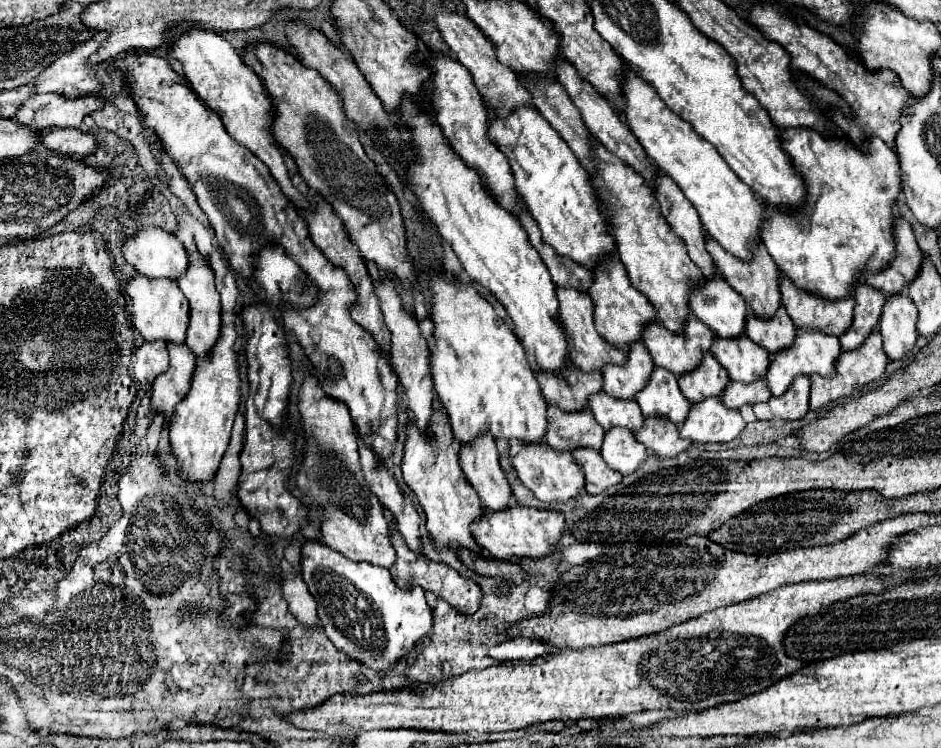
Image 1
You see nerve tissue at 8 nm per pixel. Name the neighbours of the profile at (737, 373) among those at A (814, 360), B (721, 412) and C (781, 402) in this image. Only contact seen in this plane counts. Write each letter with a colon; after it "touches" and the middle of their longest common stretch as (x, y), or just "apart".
A: touches (768, 366)
B: apart
C: apart

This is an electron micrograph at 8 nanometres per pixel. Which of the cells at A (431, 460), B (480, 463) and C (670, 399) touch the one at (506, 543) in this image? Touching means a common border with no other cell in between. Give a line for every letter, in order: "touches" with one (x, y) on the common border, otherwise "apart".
A: touches (471, 533)
B: touches (499, 509)
C: apart

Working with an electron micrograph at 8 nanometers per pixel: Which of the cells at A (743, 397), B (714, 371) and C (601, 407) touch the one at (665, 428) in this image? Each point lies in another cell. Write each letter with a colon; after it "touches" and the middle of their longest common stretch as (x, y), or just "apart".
A: apart
B: apart
C: touches (641, 425)

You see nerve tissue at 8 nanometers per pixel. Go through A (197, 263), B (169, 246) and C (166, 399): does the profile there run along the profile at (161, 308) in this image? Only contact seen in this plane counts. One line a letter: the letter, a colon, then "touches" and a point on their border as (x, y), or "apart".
A: touches (188, 307)
B: touches (155, 277)
C: touches (175, 341)

